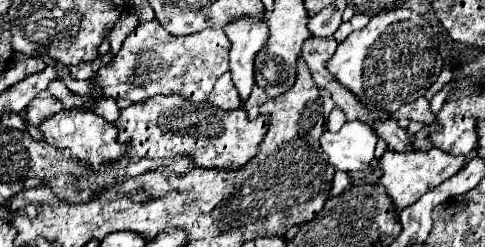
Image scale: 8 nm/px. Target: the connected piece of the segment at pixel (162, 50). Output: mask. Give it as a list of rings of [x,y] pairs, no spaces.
[[[157,20],[145,22],[125,38],[115,58],[91,78],[99,86],[99,96],[81,96],[81,110],[93,110],[99,98],[145,102],[155,94],[179,94],[189,102],[207,102],[217,78],[229,70],[229,50],[231,42],[221,28],[207,28],[191,36],[173,36]]]

